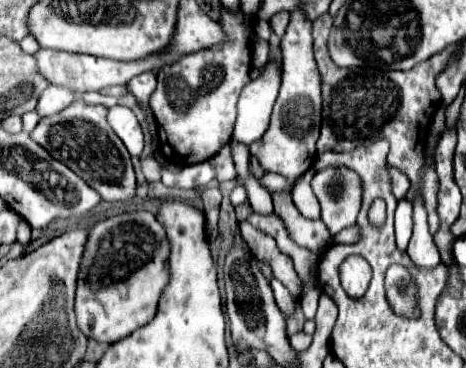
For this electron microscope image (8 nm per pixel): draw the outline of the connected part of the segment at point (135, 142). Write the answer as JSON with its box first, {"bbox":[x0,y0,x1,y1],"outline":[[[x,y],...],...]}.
{"bbox":[108,105,146,157],"outline":[[[116,105],[114,109],[110,107],[108,109],[108,123],[116,131],[116,135],[124,141],[124,145],[132,157],[142,155],[142,151],[146,147],[144,131],[142,131],[136,115],[128,107],[122,107],[122,105]]]}

